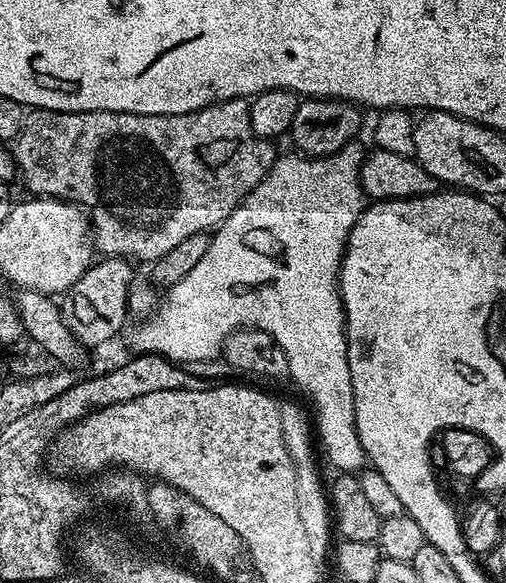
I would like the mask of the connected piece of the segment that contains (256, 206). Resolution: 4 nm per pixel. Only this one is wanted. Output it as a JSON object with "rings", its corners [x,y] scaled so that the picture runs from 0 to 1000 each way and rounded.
{"rings":[[[694,244],[664,257],[652,268],[615,273],[599,264],[579,264],[581,268],[551,266],[542,281],[530,292],[530,298],[504,322],[498,324],[478,343],[466,360],[433,384],[421,403],[415,405],[415,420],[405,432],[403,443],[395,443],[393,453],[366,473],[356,477],[356,484],[334,489],[328,516],[314,520],[279,551],[281,556],[265,569],[265,604],[296,605],[300,609],[322,611],[344,621],[348,626],[364,628],[372,621],[403,621],[405,617],[429,617],[439,609],[439,595],[451,578],[457,576],[468,563],[504,563],[522,566],[561,600],[561,614],[569,614],[569,645],[581,650],[601,671],[613,678],[613,686],[628,702],[623,703],[621,714],[628,719],[628,734],[625,727],[625,762],[644,780],[644,789],[662,804],[668,813],[708,813],[725,801],[727,791],[719,779],[719,765],[711,765],[711,751],[700,726],[704,724],[704,690],[696,676],[696,642],[688,628],[688,600],[684,599],[684,537],[676,533],[676,504],[668,492],[668,463],[676,458],[676,439],[684,434],[684,417],[692,407],[696,388],[711,374],[719,355],[719,331],[715,314],[711,312],[711,292],[719,273],[719,259],[708,249],[708,244]]]}

